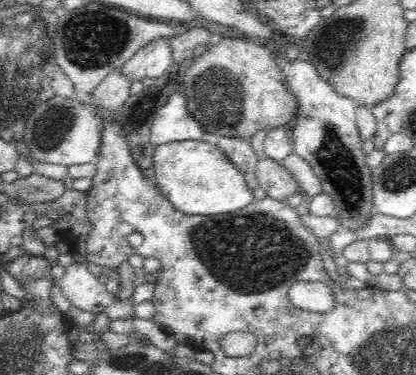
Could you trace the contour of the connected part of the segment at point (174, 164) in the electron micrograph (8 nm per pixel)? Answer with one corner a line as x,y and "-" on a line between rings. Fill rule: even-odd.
214,139
159,145
153,164
153,182
181,214
220,216
241,211
256,200
241,170
225,156

